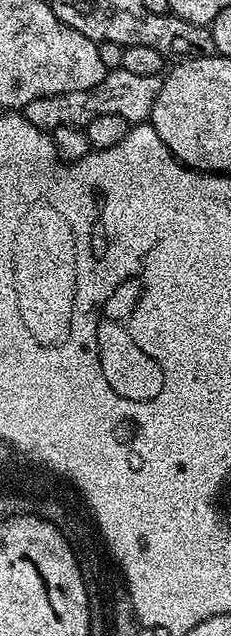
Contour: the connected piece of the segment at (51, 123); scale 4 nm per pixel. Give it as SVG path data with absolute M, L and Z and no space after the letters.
M121 66L107 71L100 85L92 89L82 89L76 92L60 93L56 96L38 97L32 100L22 111L25 118L36 127L52 132L58 127L83 127L96 120L98 116L124 116L132 124L140 124L150 117L152 104L159 94L161 79L154 76L141 76L128 72Z

